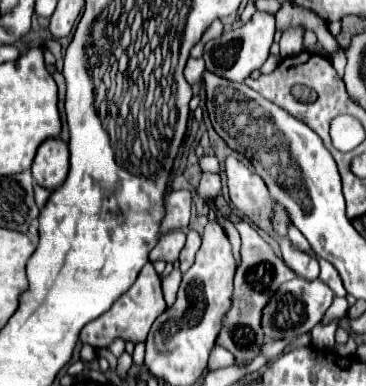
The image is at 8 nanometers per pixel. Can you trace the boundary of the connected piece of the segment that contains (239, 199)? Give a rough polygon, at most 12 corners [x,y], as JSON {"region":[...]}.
{"region":[[234,154],[224,170],[232,204],[262,228],[272,202],[264,180]]}

